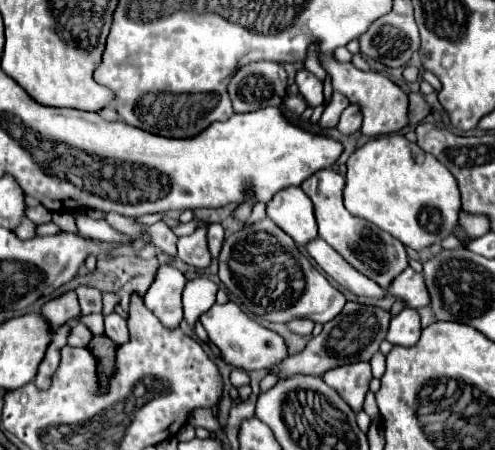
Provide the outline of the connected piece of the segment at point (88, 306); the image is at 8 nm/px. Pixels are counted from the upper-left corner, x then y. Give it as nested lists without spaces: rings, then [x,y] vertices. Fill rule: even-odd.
[[[79,286],[77,290],[79,296],[79,304],[81,304],[81,314],[101,313],[103,304],[101,304],[101,292],[95,288],[87,288],[87,286]]]

